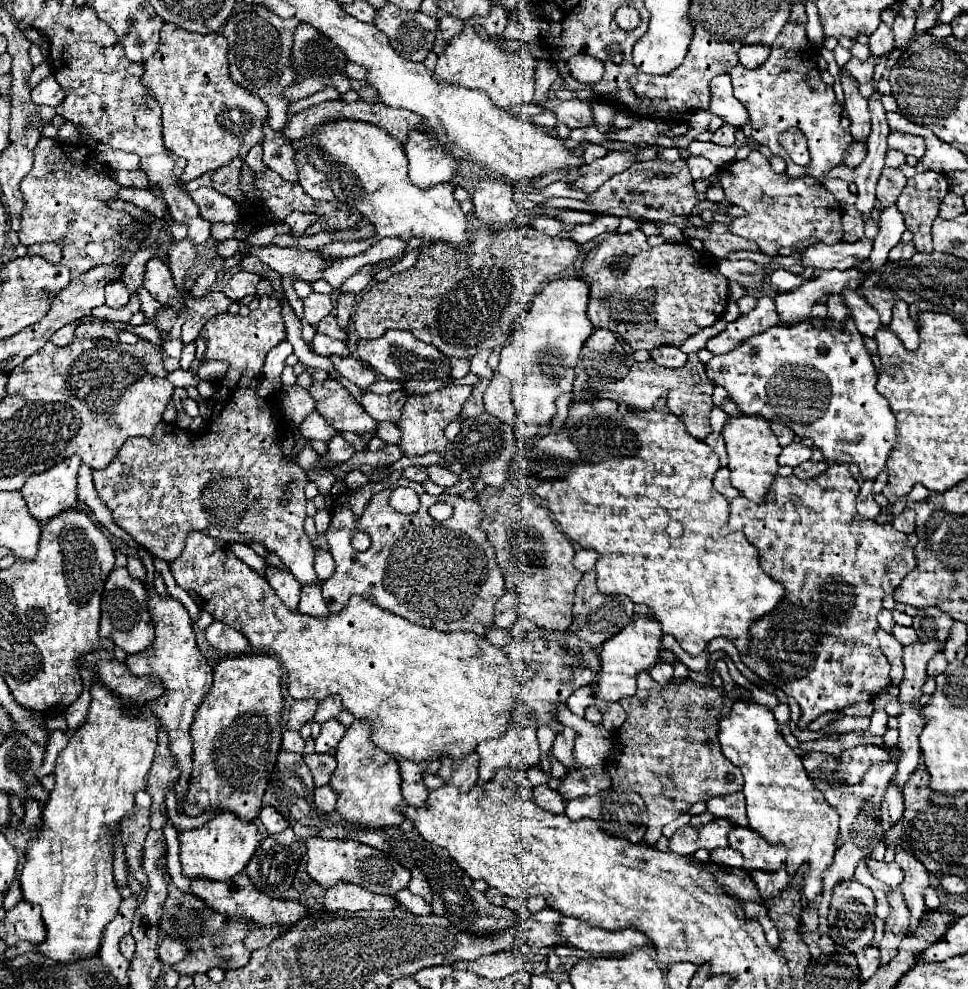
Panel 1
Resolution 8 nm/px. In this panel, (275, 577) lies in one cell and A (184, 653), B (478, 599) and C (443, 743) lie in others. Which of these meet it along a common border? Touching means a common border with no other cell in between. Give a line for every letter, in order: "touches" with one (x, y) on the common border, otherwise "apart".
A: apart
B: apart
C: touches (277, 596)

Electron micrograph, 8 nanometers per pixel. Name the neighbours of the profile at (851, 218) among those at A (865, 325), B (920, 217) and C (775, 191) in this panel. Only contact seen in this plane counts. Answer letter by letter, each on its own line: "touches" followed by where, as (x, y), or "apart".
A: apart
B: apart
C: touches (842, 224)

